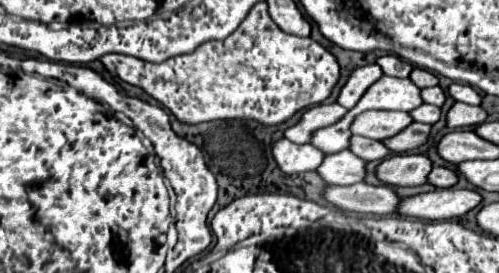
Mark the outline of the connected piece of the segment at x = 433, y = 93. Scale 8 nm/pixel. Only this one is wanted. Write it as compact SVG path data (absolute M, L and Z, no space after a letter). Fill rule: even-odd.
M427 87L421 91L421 97L425 103L437 105L437 107L443 107L443 103L445 103L445 91L441 87Z

